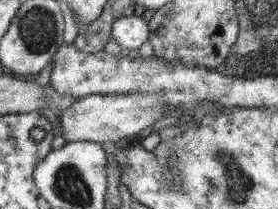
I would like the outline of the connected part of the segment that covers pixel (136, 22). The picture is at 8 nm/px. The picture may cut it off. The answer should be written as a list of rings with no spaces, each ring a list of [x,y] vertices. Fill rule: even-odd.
[[[123,16],[112,23],[113,40],[127,50],[139,50],[149,40],[149,24],[142,16]]]

